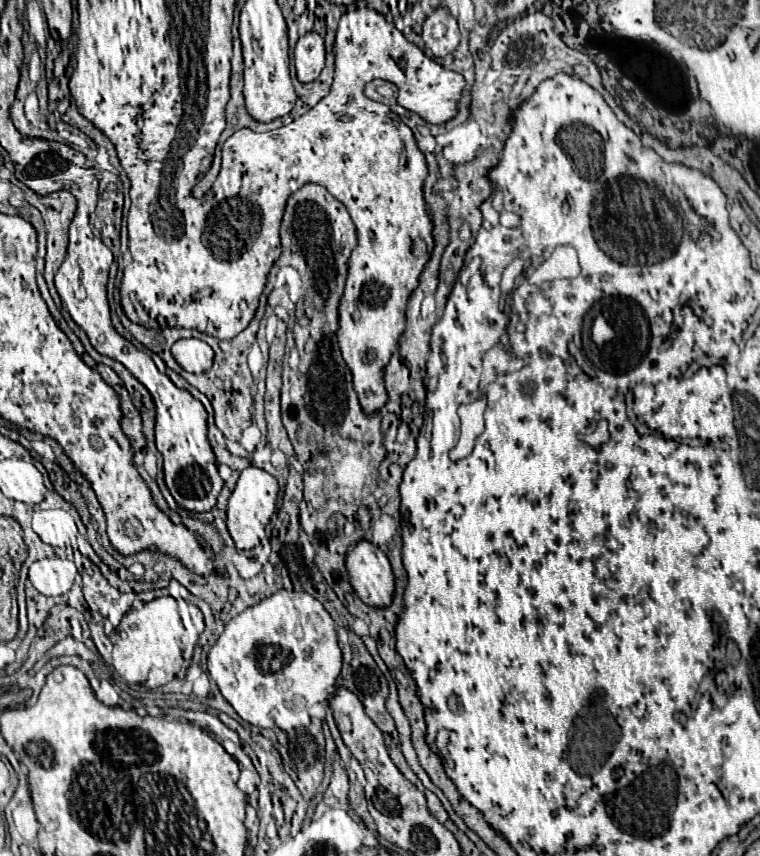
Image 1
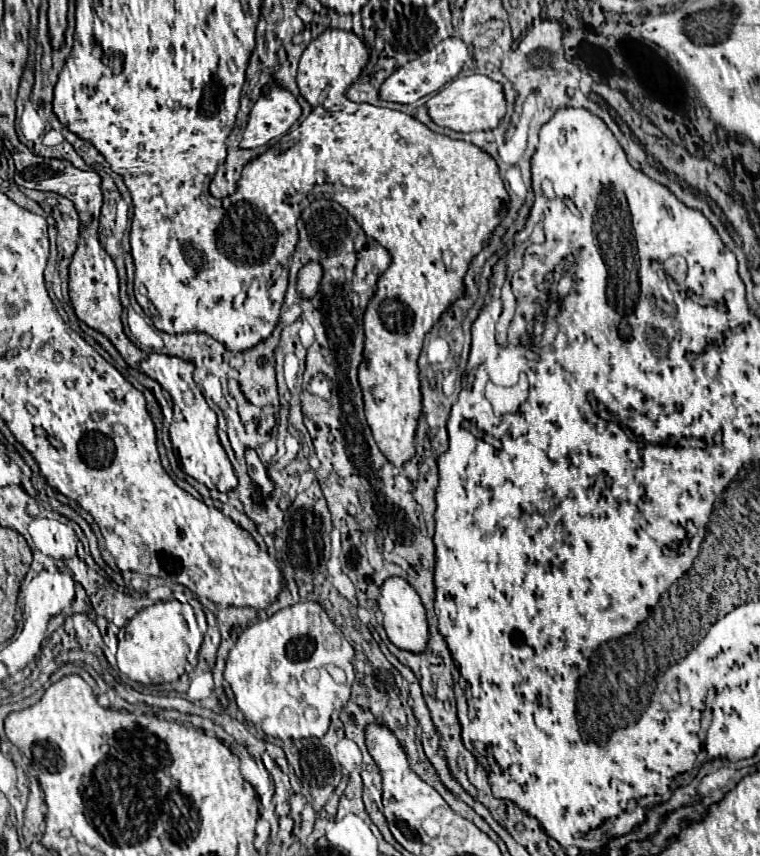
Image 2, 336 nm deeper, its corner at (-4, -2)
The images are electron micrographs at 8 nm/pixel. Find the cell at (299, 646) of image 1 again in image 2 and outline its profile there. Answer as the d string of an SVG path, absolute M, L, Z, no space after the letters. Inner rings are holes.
M305 600L245 628L227 656L223 676L231 684L237 706L245 714L245 720L261 724L267 736L281 740L323 738L329 728L331 714L335 710L341 710L351 698L351 686L355 680L352 664L354 656L353 646L343 638L339 628L321 608L321 604Z

